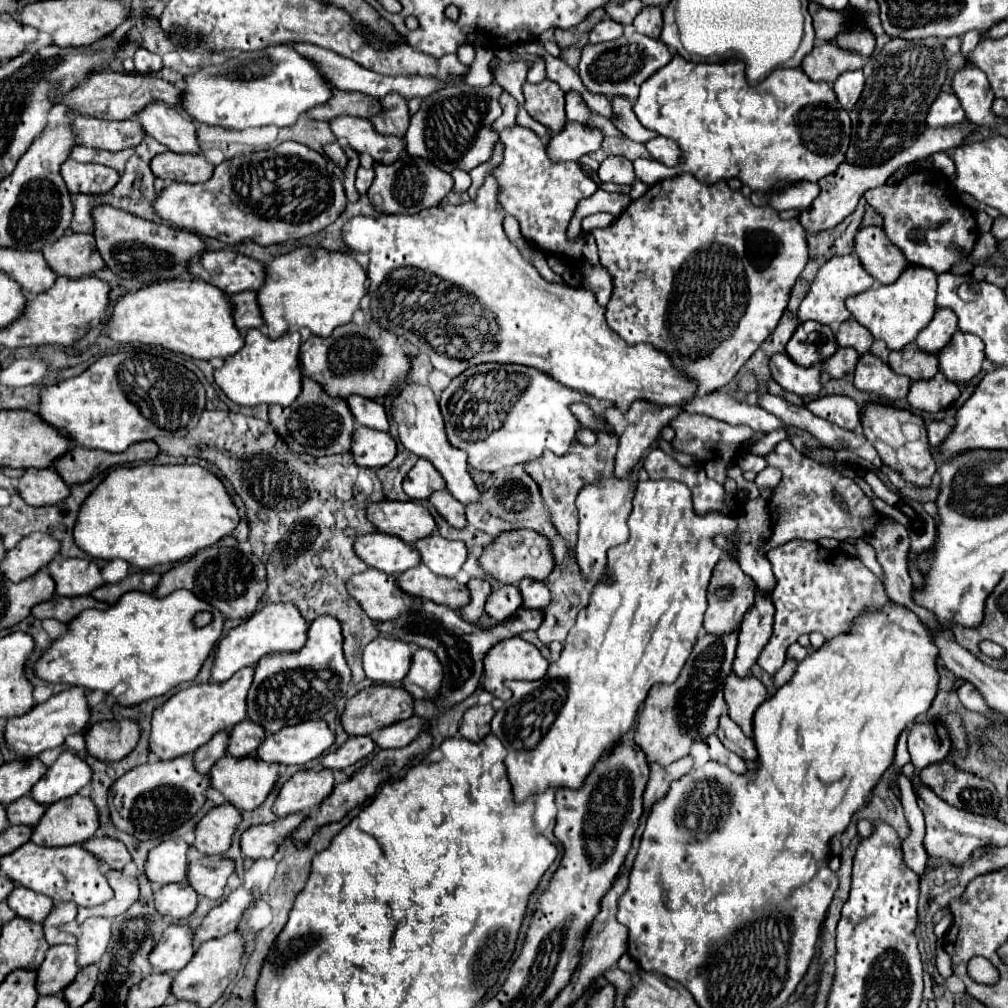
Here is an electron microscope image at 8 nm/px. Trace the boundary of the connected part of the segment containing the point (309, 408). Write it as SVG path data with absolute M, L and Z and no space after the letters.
M310 377L302 379L302 393L298 395L298 399L292 405L288 405L288 407L270 405L268 417L270 417L270 425L274 427L276 435L296 453L308 453L312 457L326 457L326 455L350 451L354 417L346 405L346 401L332 399Z

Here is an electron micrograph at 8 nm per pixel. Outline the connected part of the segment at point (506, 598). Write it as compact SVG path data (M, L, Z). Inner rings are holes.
M502 585L500 589L492 591L488 595L486 601L486 613L496 621L504 621L510 619L510 615L514 615L514 611L522 605L522 595L518 591L518 587L514 585Z

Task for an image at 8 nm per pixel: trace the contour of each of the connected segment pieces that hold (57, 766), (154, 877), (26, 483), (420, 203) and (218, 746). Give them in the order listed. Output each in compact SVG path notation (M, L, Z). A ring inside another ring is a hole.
M70 751L58 755L58 759L48 767L46 775L34 783L30 795L40 805L50 805L54 801L72 797L84 785L90 783L92 771L90 767Z
M180 837L162 841L154 849L150 849L144 873L150 883L156 885L168 885L168 883L182 883L186 879L186 851L188 843Z
M26 469L18 479L18 493L28 505L44 507L64 501L70 495L70 487L62 481L62 477L48 469Z
M402 157L390 165L384 163L374 163L374 183L368 189L368 199L374 205L378 213L390 215L390 213L418 213L420 209L430 209L436 207L450 191L452 191L452 177L438 167L434 167L426 159L418 157Z
M220 731L214 735L214 739L210 739L210 743L202 745L196 753L194 753L194 765L198 773L208 773L212 769L212 765L226 755L226 743L228 743L228 733Z

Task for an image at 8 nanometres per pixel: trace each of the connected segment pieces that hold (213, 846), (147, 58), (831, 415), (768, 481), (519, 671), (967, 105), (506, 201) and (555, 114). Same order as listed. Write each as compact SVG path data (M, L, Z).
M222 803L214 807L196 823L196 829L194 829L196 839L192 847L196 847L202 855L226 853L240 821L242 821L240 811L230 803Z
M138 49L134 53L134 65L136 65L136 73L142 73L142 75L156 73L162 69L162 57L146 49Z
M824 395L824 397L812 399L810 403L806 403L806 407L814 415L818 415L842 429L854 431L860 425L860 407L856 405L854 399L850 399L846 395Z
M768 467L768 469L766 469L766 475L758 475L754 483L756 483L758 489L762 491L764 487L776 487L776 485L780 483L780 479L782 479L782 471L778 471L776 467Z
M512 637L512 639L504 639L500 643L496 643L484 659L484 681L482 687L492 693L494 697L498 697L500 701L508 701L512 697L512 691L506 687L506 681L512 679L522 679L522 681L534 681L534 679L542 679L548 671L548 661L542 657L542 653L528 641L520 639L520 637Z
M962 67L952 77L952 89L956 97L960 99L966 117L976 123L996 123L1000 117L992 113L992 101L994 93L988 85L986 73L982 73L976 67Z
M508 127L500 133L500 141L504 143L504 161L500 167L494 169L494 177L498 179L498 185L500 185L500 205L504 207L504 211L512 217L516 217L520 221L520 231L526 239L530 239L532 243L536 243L544 253L548 255L562 255L568 263L574 263L574 267L582 273L582 287L594 291L596 299L600 305L606 305L612 297L612 277L608 275L608 271L600 265L598 261L598 251L596 251L596 243L591 233L582 233L574 239L574 241L568 241L566 239L566 229L568 229L568 223L570 219L574 217L574 211L576 211L576 205L580 203L580 199L584 197L590 197L594 191L596 191L596 183L580 169L578 163L550 163L548 155L546 155L546 147L544 143L540 141L540 137L526 129L526 127Z
M542 81L542 83L524 83L524 109L532 119L546 125L552 133L562 131L566 123L566 111L564 111L564 91L554 81Z

